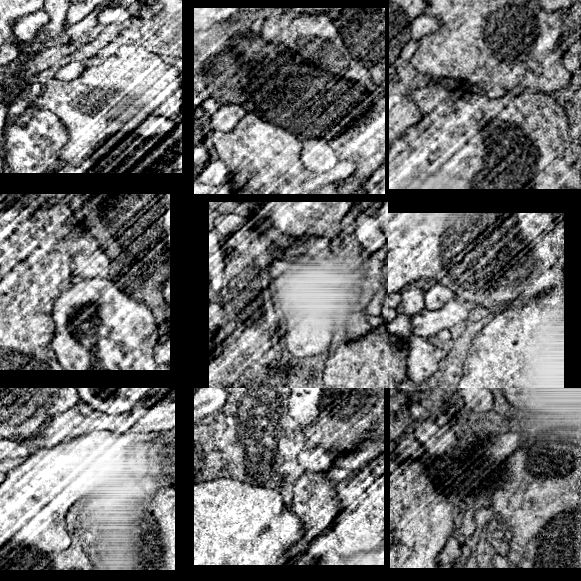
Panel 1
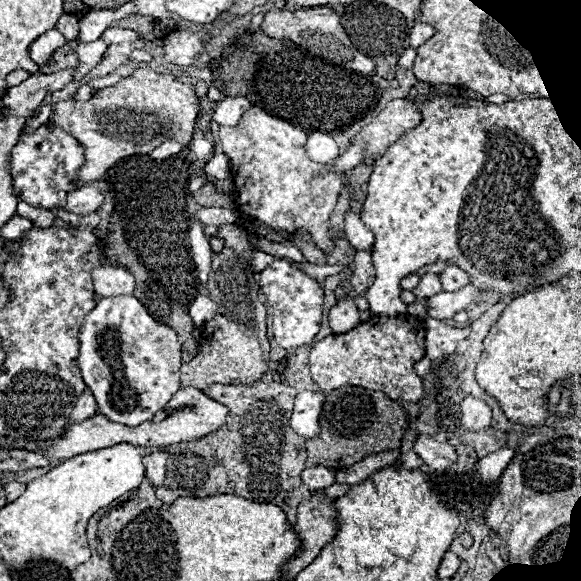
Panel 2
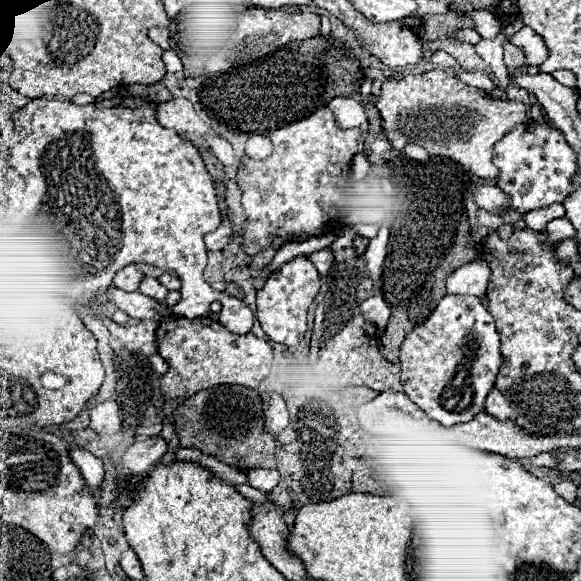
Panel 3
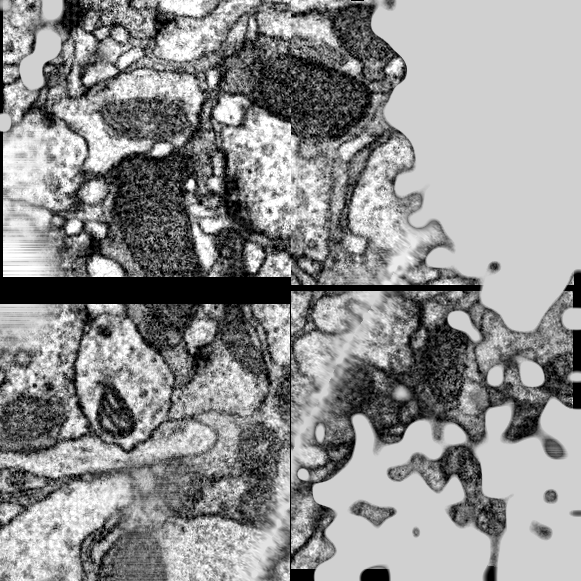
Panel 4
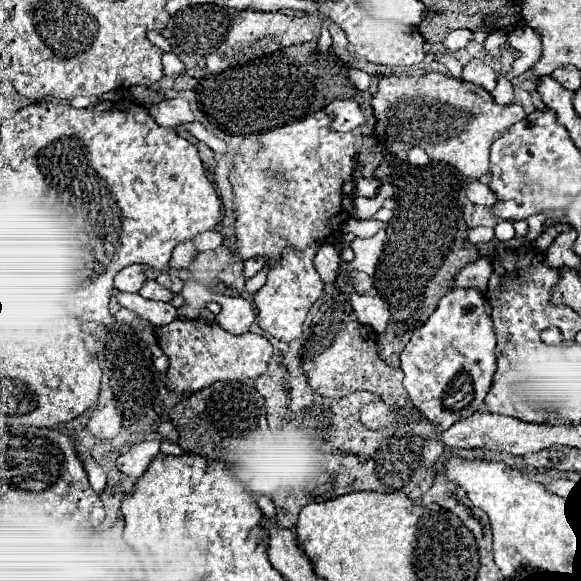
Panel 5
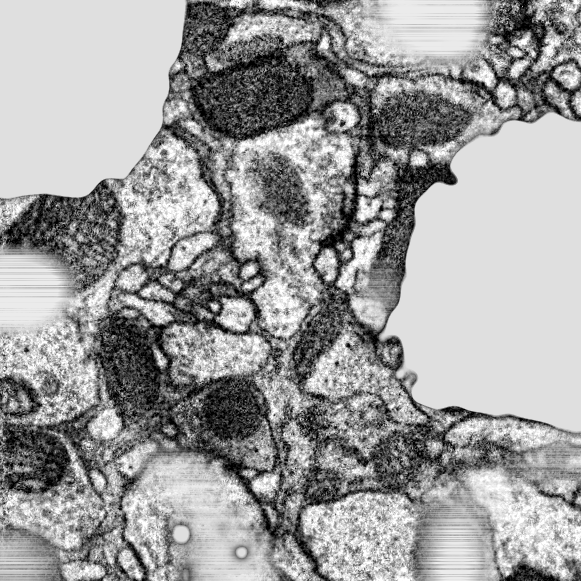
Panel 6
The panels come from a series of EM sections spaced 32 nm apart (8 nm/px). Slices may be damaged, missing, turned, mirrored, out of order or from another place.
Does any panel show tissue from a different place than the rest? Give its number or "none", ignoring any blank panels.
none

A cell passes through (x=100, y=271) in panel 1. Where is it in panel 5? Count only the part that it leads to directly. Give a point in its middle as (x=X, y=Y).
(x=476, y=275)

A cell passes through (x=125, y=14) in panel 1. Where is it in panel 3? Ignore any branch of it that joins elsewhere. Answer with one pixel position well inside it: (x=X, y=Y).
(x=468, y=36)

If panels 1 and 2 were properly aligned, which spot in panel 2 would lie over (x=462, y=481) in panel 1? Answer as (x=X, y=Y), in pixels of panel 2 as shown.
(x=460, y=495)

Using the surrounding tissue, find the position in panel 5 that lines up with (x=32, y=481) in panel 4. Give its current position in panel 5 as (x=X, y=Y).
(x=541, y=459)

